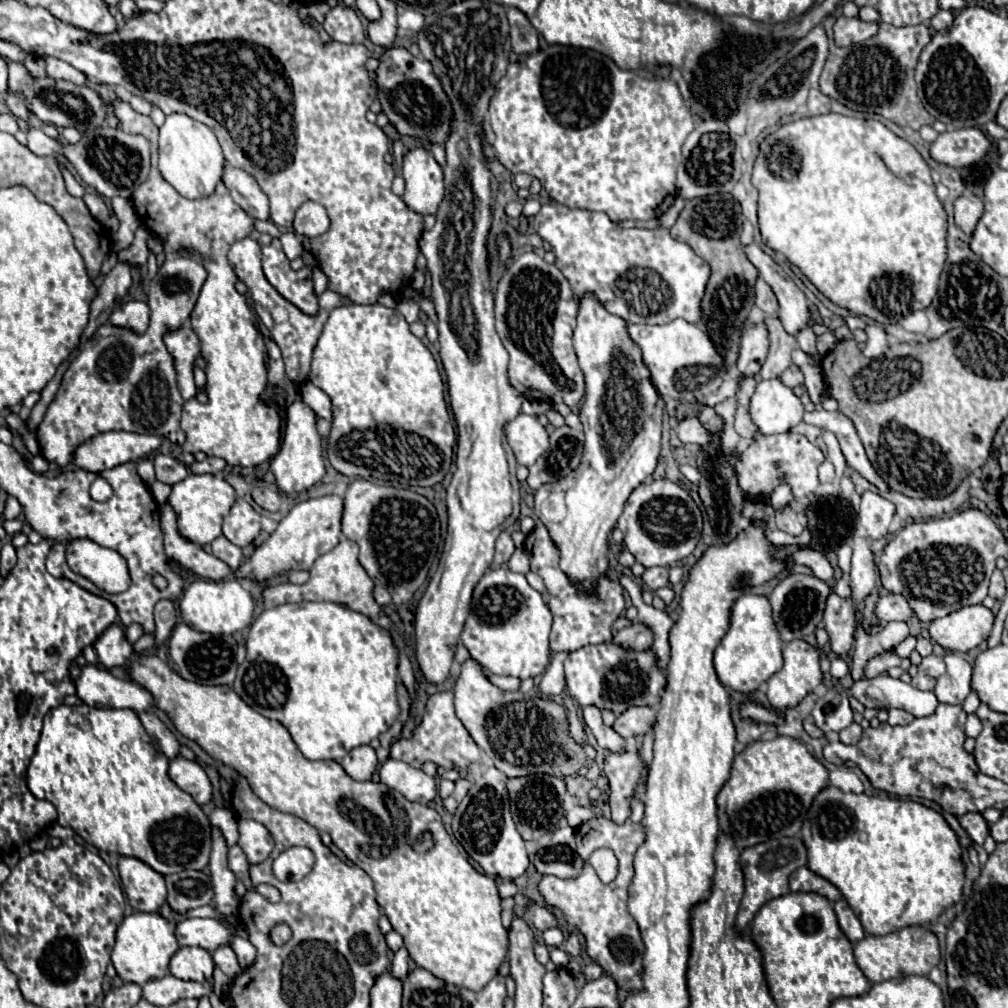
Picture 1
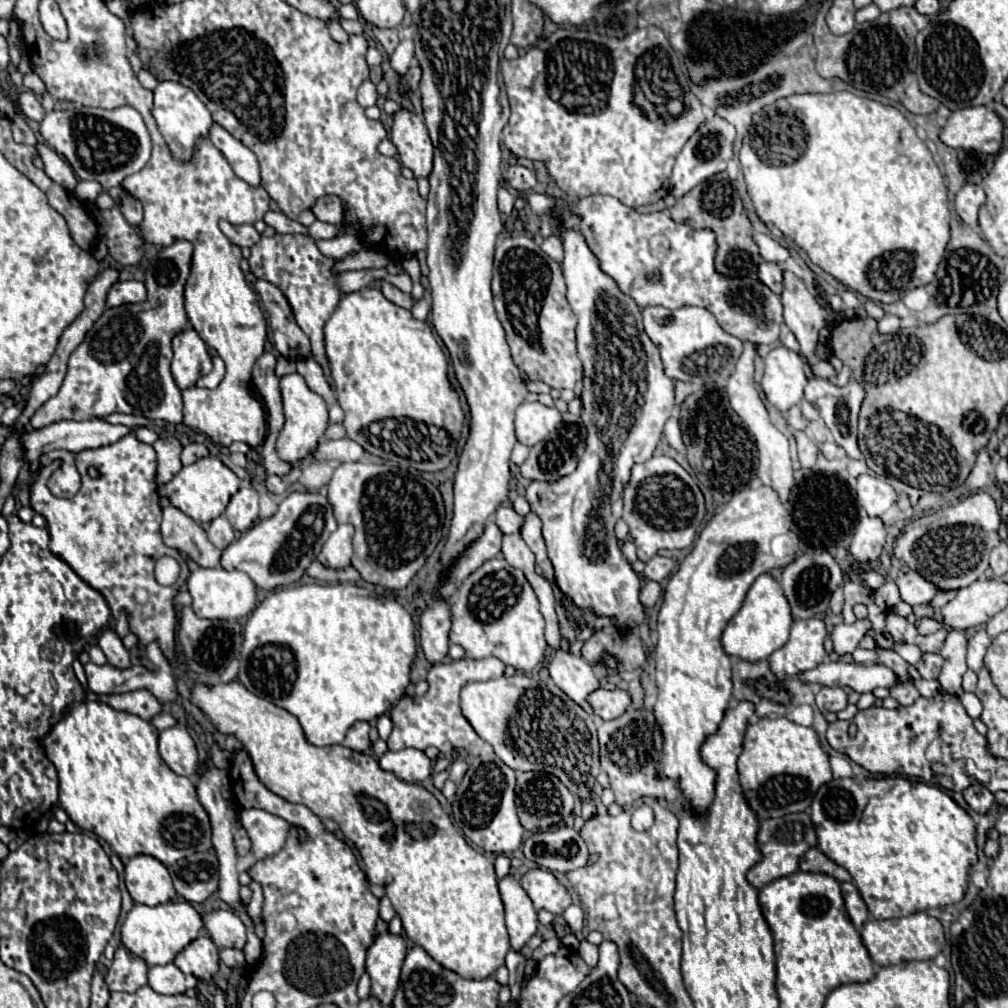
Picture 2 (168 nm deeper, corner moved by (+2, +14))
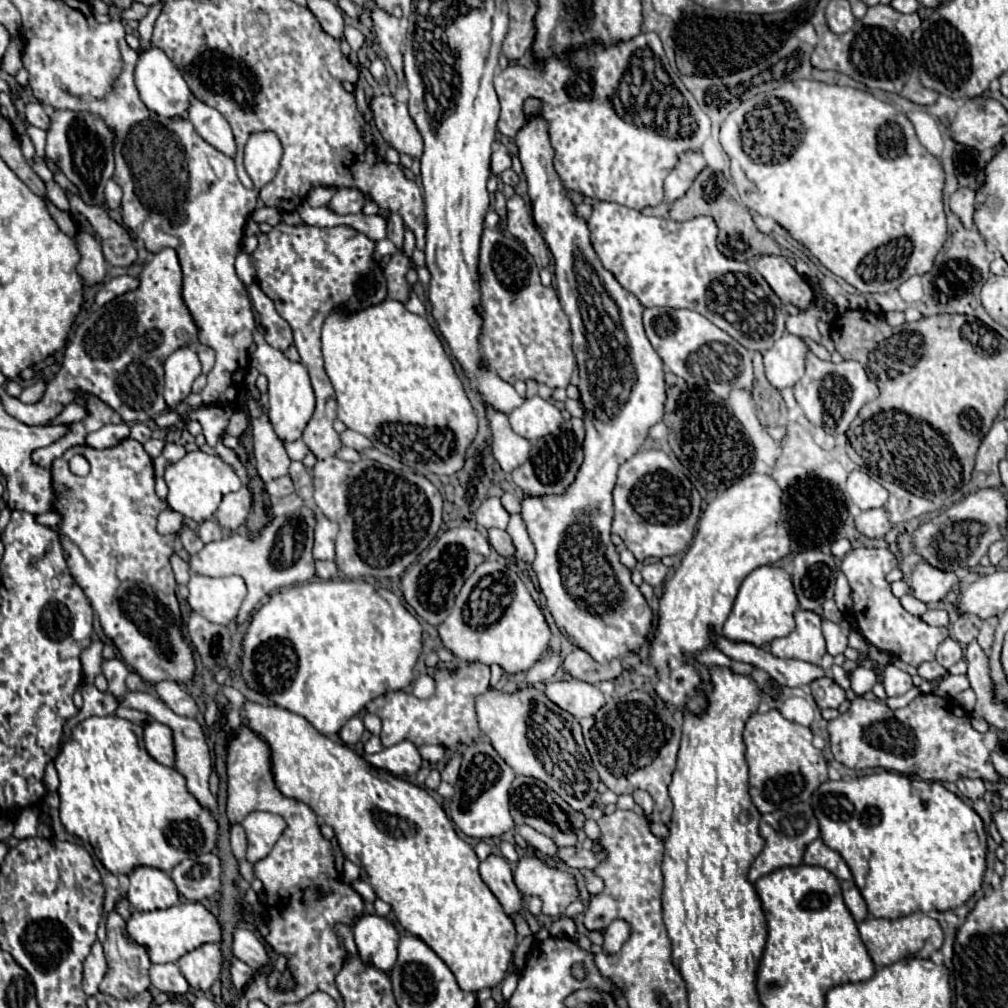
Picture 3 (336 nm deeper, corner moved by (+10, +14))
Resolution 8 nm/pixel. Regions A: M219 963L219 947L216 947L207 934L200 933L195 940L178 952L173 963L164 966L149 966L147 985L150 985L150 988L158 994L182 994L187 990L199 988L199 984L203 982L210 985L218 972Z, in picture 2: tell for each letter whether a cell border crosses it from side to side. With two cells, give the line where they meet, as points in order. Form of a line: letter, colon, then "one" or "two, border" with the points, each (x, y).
A: two, border (173, 963), (185, 973), (191, 973), (200, 982)

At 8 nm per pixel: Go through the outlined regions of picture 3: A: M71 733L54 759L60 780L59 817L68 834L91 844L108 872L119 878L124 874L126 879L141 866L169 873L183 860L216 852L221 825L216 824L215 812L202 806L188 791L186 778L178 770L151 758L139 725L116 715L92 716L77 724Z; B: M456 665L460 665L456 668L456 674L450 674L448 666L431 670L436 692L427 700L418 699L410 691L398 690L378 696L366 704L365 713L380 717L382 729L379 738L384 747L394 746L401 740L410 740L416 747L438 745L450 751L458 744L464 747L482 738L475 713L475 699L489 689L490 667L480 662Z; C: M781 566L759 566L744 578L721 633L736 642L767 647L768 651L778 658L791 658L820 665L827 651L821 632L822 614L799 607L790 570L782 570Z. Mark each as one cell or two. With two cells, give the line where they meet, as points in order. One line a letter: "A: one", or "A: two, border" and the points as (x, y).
A: one
B: one
C: two, border (799, 608), (794, 612), (793, 629), (781, 637), (776, 637), (767, 647)

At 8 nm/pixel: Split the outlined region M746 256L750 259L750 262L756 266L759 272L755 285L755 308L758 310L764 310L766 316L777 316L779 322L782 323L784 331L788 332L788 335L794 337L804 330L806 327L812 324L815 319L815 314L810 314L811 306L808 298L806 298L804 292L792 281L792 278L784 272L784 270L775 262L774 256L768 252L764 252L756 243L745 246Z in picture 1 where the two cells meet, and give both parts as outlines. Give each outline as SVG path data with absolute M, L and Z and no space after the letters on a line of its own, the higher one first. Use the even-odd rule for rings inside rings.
M756 243L745 246L746 256L756 266L762 277L772 288L779 303L777 317L784 331L794 337L812 324L815 314L810 314L811 306L804 292L792 281L792 278L775 262L774 256L764 252Z
M758 277L755 285L755 308L764 310L766 316L776 316L779 311L779 303L770 285Z

